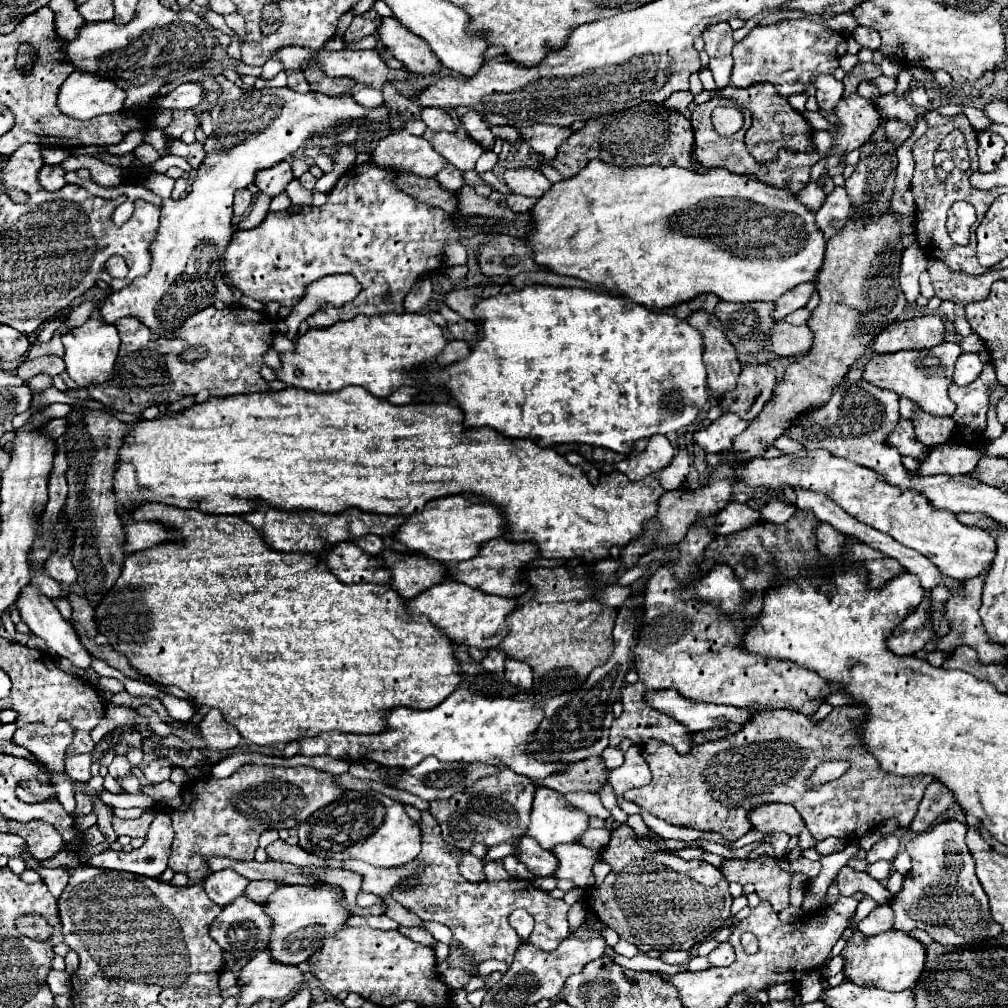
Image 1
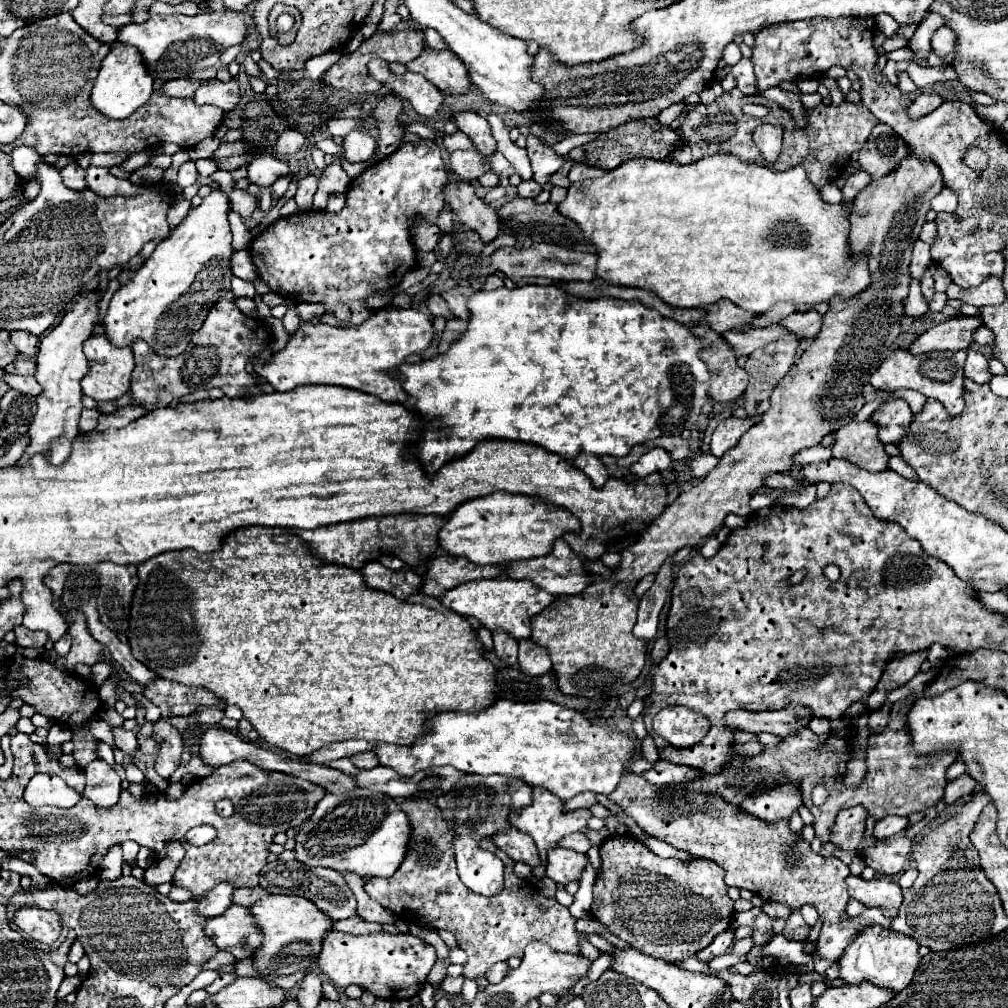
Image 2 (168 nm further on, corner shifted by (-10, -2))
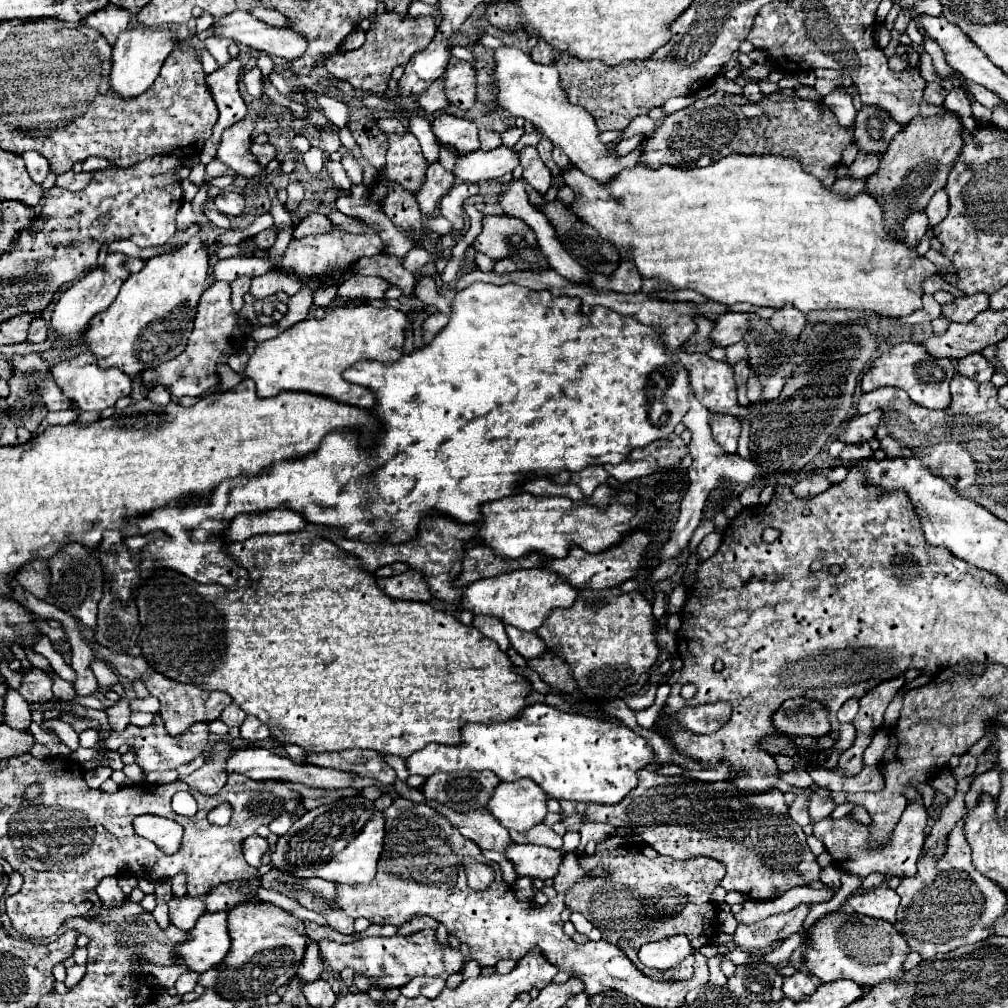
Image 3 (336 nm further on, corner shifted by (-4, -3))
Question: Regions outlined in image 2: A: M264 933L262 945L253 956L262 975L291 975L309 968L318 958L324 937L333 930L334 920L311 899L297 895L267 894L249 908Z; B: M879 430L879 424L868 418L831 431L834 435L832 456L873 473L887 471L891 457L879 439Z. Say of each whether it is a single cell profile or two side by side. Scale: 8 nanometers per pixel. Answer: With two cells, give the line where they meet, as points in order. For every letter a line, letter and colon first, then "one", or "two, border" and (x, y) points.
A: one
B: one

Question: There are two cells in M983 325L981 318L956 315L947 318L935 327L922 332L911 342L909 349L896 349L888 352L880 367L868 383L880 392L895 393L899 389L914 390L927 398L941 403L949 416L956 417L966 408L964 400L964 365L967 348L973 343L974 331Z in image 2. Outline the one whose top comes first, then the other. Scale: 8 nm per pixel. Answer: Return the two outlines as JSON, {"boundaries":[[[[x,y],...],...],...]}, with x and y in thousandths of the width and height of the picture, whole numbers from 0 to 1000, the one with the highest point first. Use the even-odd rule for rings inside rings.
{"boundaries":[[[[948,313],[939,315],[910,333],[901,348],[909,353],[928,348],[959,347],[965,340],[966,328],[973,322],[975,319],[972,314]]],[[[889,346],[881,349],[873,364],[861,380],[873,389],[888,390],[892,386],[907,387],[920,395],[934,400],[941,413],[948,414],[958,405],[956,397],[956,362],[959,356],[959,347],[952,348],[928,348],[915,352],[904,352],[899,346]]]]}

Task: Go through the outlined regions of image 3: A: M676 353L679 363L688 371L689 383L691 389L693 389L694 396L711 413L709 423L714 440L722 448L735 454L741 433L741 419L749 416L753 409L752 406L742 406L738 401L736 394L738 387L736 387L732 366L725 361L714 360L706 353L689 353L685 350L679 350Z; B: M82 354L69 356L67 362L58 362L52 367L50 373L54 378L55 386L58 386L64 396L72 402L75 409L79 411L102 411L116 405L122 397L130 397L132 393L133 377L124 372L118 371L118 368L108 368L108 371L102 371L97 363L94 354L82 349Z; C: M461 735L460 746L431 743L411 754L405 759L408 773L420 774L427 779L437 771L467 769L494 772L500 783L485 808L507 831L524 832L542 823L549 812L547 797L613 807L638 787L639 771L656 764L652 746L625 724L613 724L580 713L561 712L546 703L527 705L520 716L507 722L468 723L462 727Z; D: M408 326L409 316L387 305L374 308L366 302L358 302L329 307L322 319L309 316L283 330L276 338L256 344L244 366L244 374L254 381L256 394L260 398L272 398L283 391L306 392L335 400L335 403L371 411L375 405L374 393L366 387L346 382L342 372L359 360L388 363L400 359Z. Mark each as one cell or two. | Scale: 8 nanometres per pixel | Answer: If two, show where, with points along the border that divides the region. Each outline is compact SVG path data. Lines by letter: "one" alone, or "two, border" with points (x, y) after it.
A: two, border (711, 413), (727, 413), (735, 415), (740, 419)
B: one
C: two, border (500, 781), (529, 778), (547, 796)
D: one

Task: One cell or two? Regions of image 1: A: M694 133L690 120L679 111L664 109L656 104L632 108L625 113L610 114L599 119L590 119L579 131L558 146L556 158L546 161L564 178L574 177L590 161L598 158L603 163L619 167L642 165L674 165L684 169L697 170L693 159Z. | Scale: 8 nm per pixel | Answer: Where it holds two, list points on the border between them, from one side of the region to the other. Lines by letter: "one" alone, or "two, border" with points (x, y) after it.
A: one

